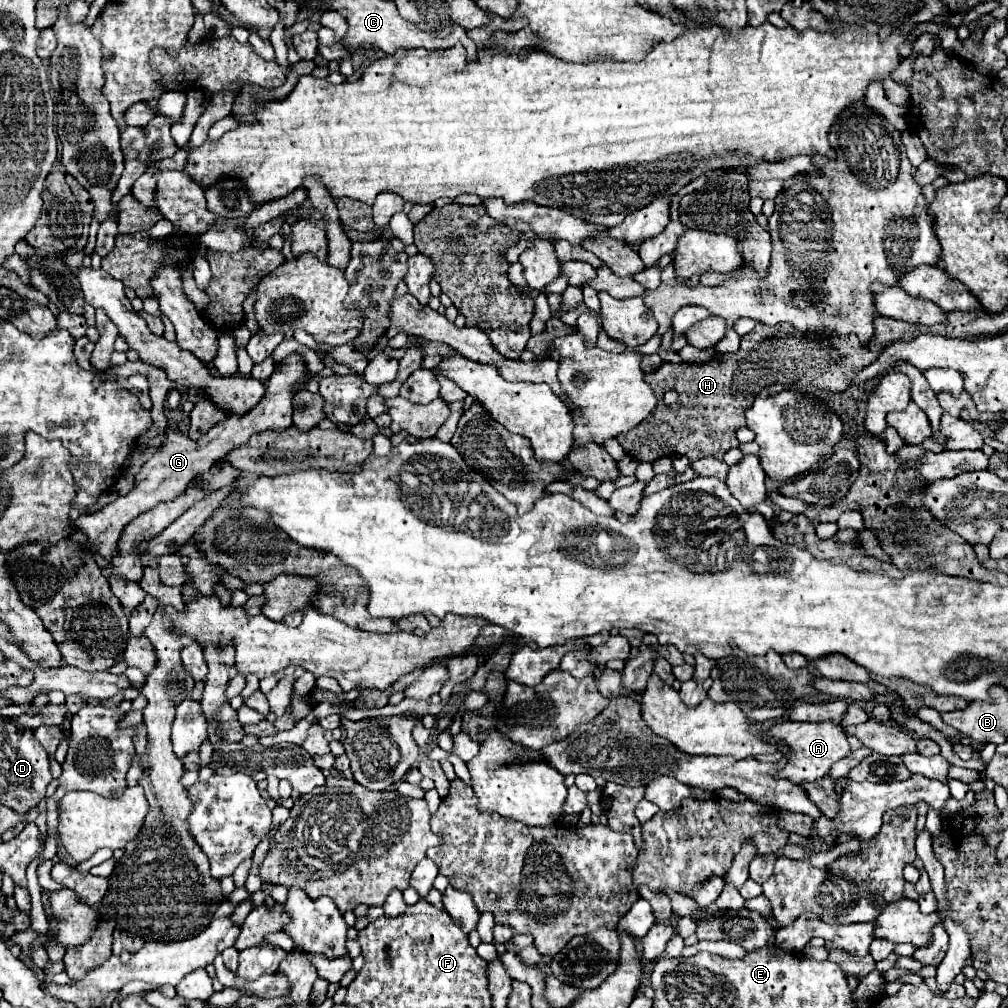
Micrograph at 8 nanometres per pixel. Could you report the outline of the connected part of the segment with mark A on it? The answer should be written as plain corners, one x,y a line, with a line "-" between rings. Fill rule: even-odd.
784,721
784,723
776,723
770,729
770,735
784,743
790,751
788,751
788,765
776,775
776,777
786,777
794,783
802,783
802,781
816,781
820,777
828,775
828,769
832,769
832,765
844,757
848,757
848,753
852,751
848,741
846,741
846,733
840,725
832,723
832,721
822,721
822,723
794,723
794,721

